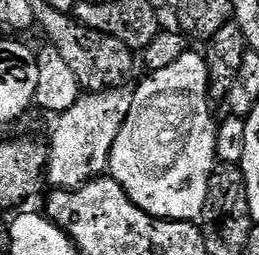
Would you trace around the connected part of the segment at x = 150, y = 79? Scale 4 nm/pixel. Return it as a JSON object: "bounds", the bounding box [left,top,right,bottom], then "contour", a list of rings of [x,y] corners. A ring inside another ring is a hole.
{"bounds":[109,51,217,222],"contour":[[[188,51],[185,55],[181,55],[181,59],[177,59],[177,63],[173,63],[171,66],[165,67],[156,73],[144,76],[144,78],[144,81],[141,82],[140,85],[137,85],[135,89],[133,107],[129,107],[129,115],[125,119],[121,131],[117,131],[117,143],[113,143],[109,175],[129,195],[131,202],[137,207],[141,207],[141,211],[145,211],[149,216],[160,221],[198,222],[205,207],[206,193],[209,191],[212,173],[214,173],[217,168],[215,153],[217,118],[215,119],[214,115],[211,114],[211,104],[213,104],[213,101],[209,96],[209,90],[207,88],[209,71],[207,70],[206,56],[204,56],[202,52],[195,53],[195,51]]]}

